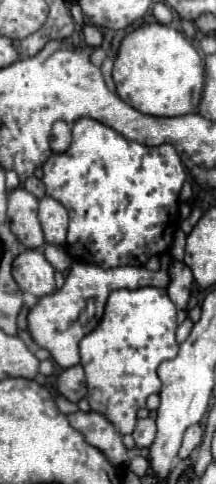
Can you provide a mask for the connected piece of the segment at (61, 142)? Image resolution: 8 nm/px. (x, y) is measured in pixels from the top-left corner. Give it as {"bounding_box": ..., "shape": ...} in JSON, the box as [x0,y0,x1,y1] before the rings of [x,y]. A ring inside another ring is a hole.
{"bounding_box":[51,121,71,153],"shape":[[[57,121],[51,129],[51,149],[53,153],[65,153],[71,145],[71,125],[65,121]]]}

